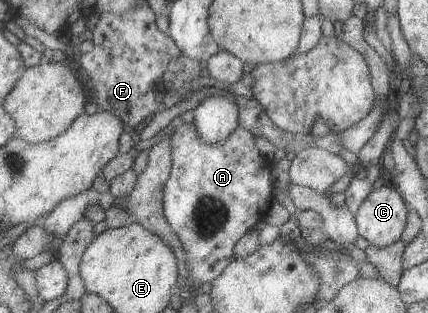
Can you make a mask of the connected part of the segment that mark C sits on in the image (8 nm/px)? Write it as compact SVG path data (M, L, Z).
M392 183L372 190L354 214L359 235L382 248L395 243L404 233L408 210L401 193Z

